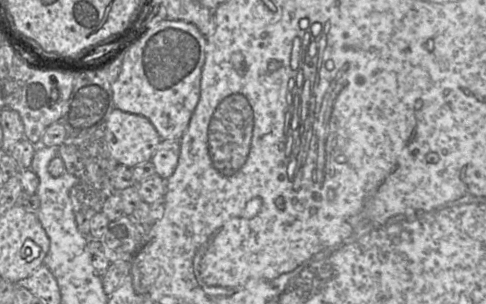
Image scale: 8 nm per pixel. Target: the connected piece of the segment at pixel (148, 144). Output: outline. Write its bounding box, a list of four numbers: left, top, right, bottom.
[104,108,162,168]

